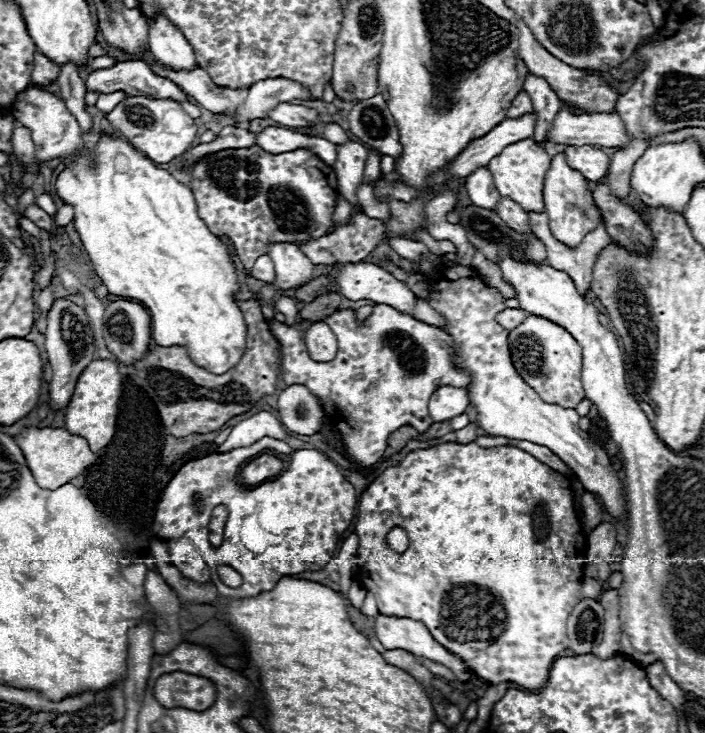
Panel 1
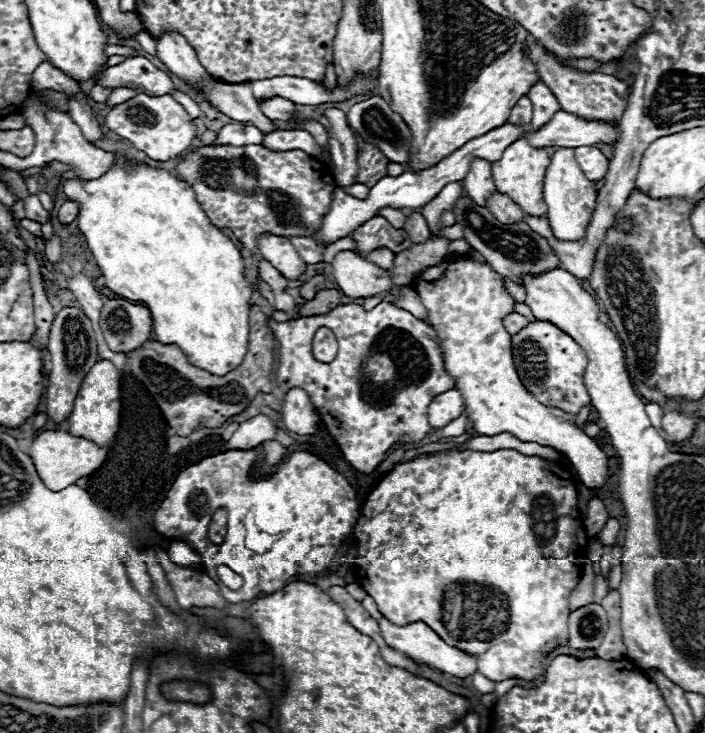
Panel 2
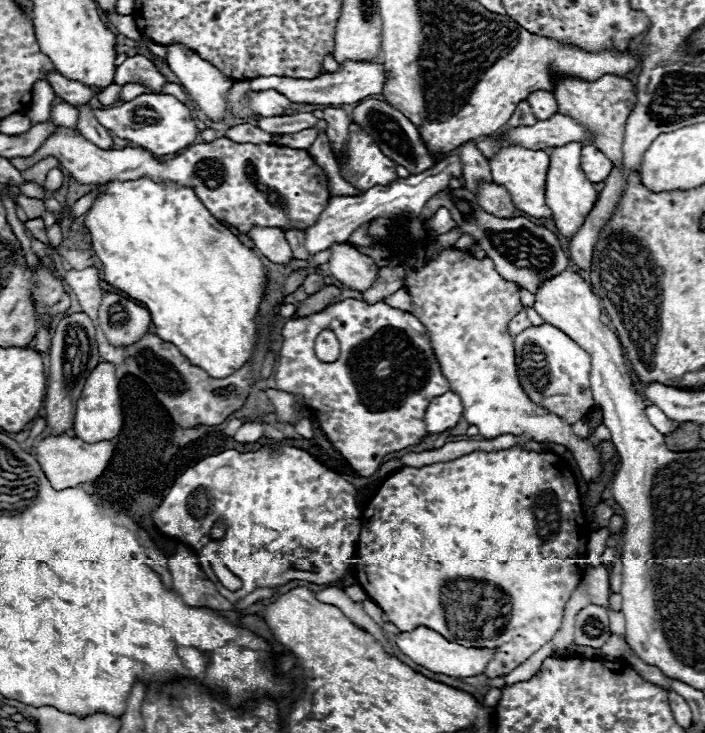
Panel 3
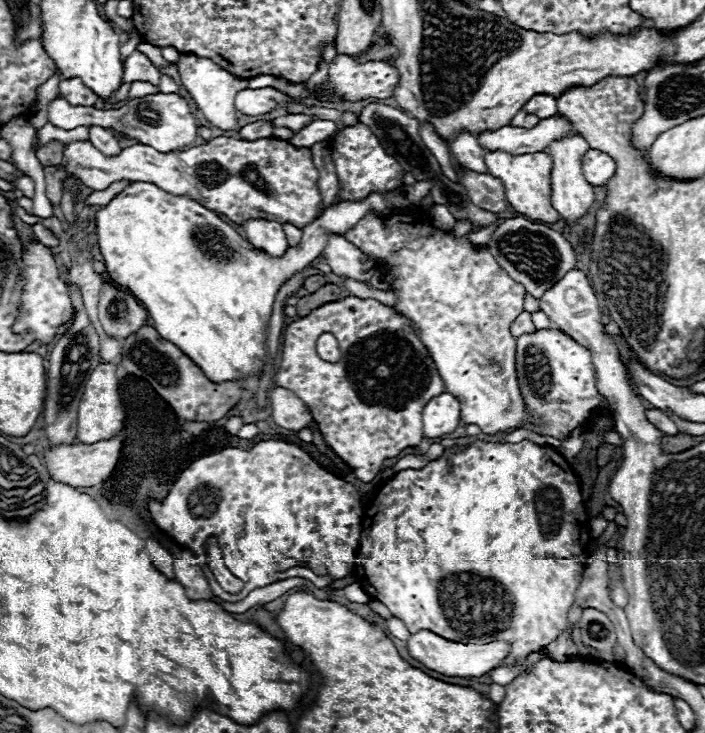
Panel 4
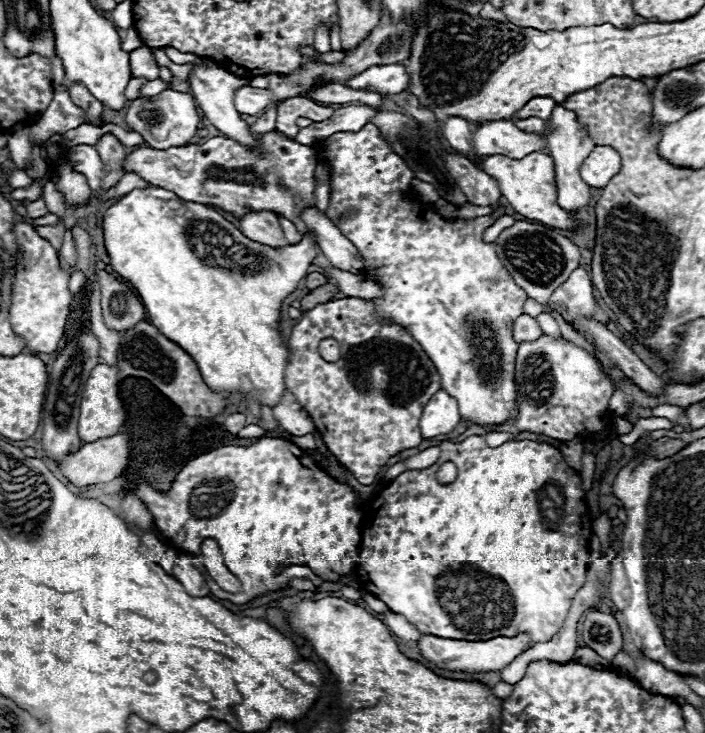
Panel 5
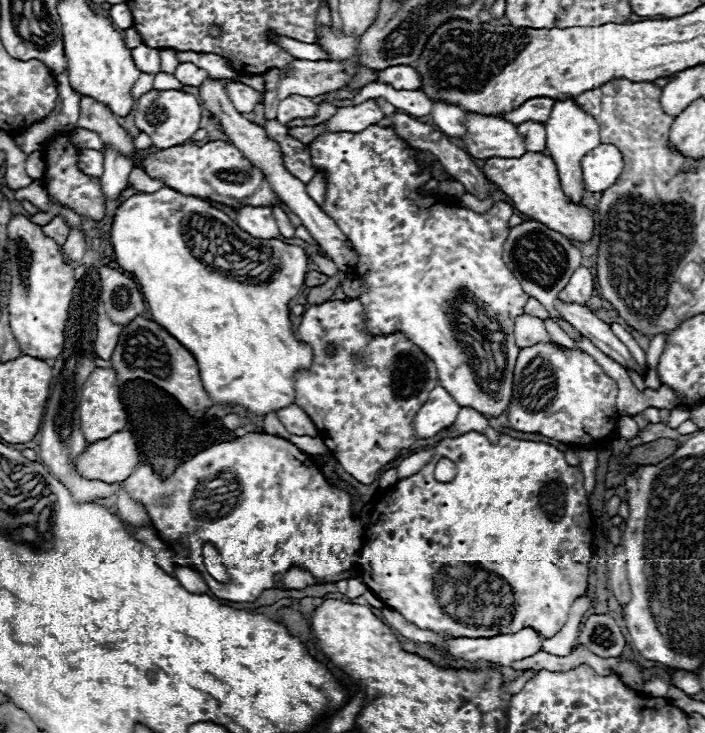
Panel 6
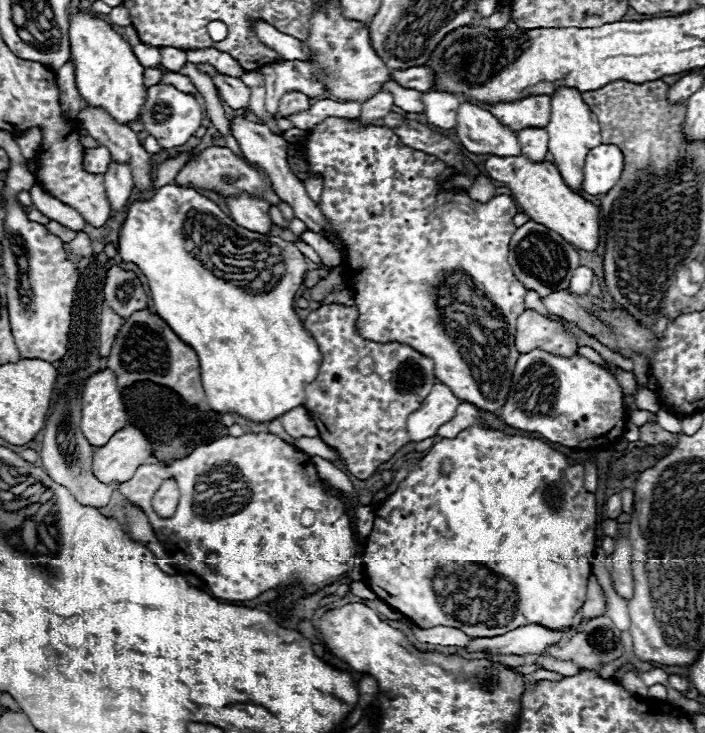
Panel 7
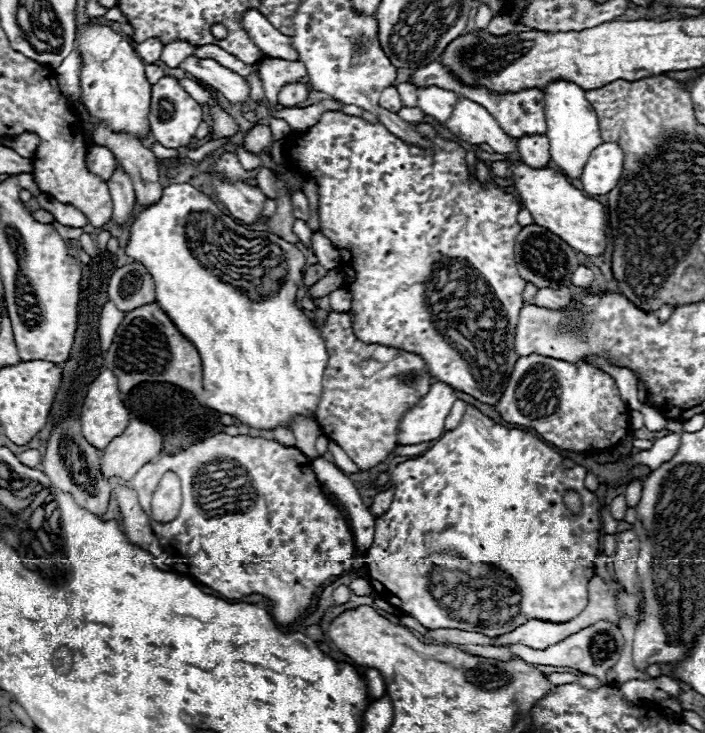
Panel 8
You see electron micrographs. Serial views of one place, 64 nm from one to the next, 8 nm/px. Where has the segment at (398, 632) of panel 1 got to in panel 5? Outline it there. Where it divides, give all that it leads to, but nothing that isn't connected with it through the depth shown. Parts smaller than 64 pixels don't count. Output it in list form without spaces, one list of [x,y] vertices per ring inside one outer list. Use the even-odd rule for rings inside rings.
[[[422,634],[416,640],[416,646],[420,650],[420,654],[434,664],[440,670],[448,670],[448,672],[490,672],[490,670],[500,670],[504,666],[508,666],[518,654],[522,654],[526,650],[526,642],[528,636],[520,634],[514,638],[492,638],[486,642],[466,642],[466,640],[450,640],[450,638],[438,638],[432,634]]]

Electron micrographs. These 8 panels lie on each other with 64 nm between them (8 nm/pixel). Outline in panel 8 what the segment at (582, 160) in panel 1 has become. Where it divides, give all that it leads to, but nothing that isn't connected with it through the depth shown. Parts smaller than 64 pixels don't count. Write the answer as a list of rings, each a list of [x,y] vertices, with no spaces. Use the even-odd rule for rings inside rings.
[[[604,142],[598,148],[592,150],[580,182],[582,190],[588,196],[596,194],[608,194],[620,180],[622,174],[622,164],[624,164],[624,152],[618,144]]]

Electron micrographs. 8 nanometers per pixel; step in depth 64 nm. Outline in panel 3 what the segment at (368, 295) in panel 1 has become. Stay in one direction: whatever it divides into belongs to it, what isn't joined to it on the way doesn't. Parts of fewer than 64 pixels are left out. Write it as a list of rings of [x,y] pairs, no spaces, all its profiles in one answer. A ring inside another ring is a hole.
[[[342,242],[332,244],[332,258],[328,264],[332,276],[354,292],[366,292],[378,280],[380,268],[374,264],[374,260]]]

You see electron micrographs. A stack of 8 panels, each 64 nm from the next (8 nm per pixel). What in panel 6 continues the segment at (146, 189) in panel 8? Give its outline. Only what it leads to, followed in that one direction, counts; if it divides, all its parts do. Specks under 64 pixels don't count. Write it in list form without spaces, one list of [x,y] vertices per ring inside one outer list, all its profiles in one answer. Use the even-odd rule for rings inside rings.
[[[80,94],[80,108],[82,108],[82,116],[78,120],[80,128],[88,128],[100,134],[100,138],[104,140],[104,144],[112,144],[118,152],[134,158],[134,146],[132,146],[132,136],[126,134],[126,130],[122,130],[114,118],[114,114],[104,108],[104,104],[92,100],[90,96],[82,96]]]

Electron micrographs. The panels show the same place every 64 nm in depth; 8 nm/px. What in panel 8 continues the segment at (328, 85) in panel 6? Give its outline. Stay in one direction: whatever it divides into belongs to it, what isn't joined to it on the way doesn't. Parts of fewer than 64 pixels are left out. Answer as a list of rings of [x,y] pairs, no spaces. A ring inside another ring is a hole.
[[[266,58],[260,64],[260,78],[264,84],[264,92],[266,92],[266,102],[270,108],[278,106],[278,94],[282,90],[284,84],[292,84],[292,82],[300,82],[306,84],[308,90],[312,90],[310,80],[308,80],[308,72],[304,68],[304,64],[300,62],[290,62],[290,60],[280,60],[280,58]]]

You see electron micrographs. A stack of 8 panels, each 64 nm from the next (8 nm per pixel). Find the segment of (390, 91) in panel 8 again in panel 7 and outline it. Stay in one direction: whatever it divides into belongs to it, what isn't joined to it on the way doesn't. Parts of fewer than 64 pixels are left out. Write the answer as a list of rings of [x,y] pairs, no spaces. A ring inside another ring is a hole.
[[[380,92],[380,94],[376,94],[372,100],[368,100],[368,102],[362,104],[360,116],[350,118],[350,120],[358,122],[358,124],[364,124],[364,126],[370,126],[374,120],[384,118],[384,116],[390,112],[390,106],[392,106],[392,104],[394,104],[394,102],[392,102],[392,94]]]

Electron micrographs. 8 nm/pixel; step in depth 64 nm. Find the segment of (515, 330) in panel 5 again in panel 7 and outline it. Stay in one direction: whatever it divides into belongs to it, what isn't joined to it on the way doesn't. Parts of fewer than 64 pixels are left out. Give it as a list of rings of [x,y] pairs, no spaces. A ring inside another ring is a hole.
[[[524,310],[516,322],[516,348],[518,352],[540,348],[550,354],[572,356],[576,354],[578,344],[558,322],[552,322],[534,310]]]

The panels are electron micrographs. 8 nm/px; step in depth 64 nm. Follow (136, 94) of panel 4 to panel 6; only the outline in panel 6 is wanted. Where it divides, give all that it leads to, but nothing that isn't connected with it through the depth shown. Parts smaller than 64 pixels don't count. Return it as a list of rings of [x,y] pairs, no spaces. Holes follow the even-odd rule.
[[[164,72],[156,74],[152,90],[168,90],[168,88],[176,88],[178,90],[178,88],[182,88],[182,84],[172,74],[164,74]]]

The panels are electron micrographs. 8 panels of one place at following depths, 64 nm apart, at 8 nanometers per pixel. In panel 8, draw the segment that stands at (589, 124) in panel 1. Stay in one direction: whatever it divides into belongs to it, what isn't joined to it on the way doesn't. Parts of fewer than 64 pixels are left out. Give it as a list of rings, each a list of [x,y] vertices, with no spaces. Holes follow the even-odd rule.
[[[460,100],[454,106],[446,128],[466,144],[488,144],[498,154],[516,152],[516,138],[508,136],[492,118],[492,114],[472,100]]]

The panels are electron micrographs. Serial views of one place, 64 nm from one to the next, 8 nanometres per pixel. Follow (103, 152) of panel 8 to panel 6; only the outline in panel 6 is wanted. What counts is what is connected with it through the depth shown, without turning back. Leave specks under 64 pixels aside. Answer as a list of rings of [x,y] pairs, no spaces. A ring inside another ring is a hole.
[[[80,148],[78,150],[78,168],[92,176],[92,178],[100,178],[102,176],[102,162],[104,156],[100,150],[92,150],[92,148]]]

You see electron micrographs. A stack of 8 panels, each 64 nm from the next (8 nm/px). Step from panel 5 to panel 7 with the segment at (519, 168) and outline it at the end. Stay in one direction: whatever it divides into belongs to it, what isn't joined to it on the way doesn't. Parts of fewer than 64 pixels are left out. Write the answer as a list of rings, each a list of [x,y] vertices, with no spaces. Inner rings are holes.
[[[490,156],[484,164],[484,170],[492,180],[498,180],[510,188],[516,206],[522,212],[526,212],[530,220],[558,232],[564,240],[568,240],[576,248],[594,250],[598,246],[598,212],[600,210],[592,202],[586,202],[582,196],[578,198],[564,184],[556,164],[548,160],[532,162],[526,156],[510,156],[510,158]]]

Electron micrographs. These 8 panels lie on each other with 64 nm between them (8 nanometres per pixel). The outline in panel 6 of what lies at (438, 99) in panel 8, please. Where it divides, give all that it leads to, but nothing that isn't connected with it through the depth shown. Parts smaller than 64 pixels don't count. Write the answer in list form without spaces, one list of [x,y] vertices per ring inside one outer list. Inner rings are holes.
[[[434,102],[432,122],[452,140],[464,140],[464,112],[458,106]]]

